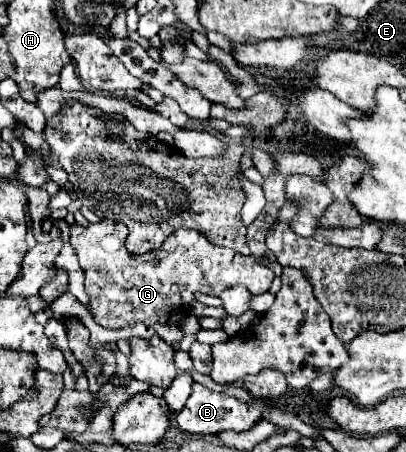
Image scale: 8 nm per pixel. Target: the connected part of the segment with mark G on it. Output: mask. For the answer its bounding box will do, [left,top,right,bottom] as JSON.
[72,220,274,348]

